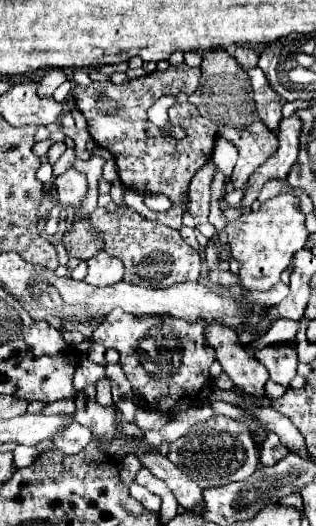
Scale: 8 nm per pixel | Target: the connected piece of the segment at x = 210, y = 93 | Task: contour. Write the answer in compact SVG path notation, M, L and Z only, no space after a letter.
M215 49L203 55L201 63L201 81L193 95L189 95L189 101L199 109L201 115L207 115L219 125L219 135L231 141L239 149L239 159L233 169L233 185L235 189L245 189L247 179L251 173L265 163L275 151L277 151L277 137L271 133L257 117L255 101L253 101L253 89L249 83L249 75L241 69L241 65L235 61L235 57L225 49Z

